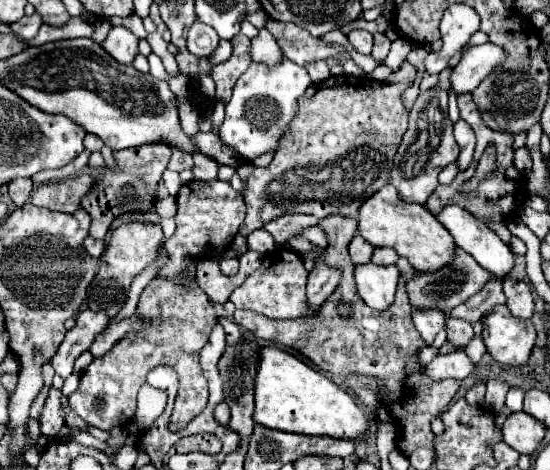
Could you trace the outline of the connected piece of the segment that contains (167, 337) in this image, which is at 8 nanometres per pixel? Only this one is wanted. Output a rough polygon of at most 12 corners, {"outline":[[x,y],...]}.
{"outline":[[155,278],[129,332],[83,372],[73,410],[127,426],[155,366],[179,378],[169,429],[207,404],[199,350],[215,308],[195,280]]}

